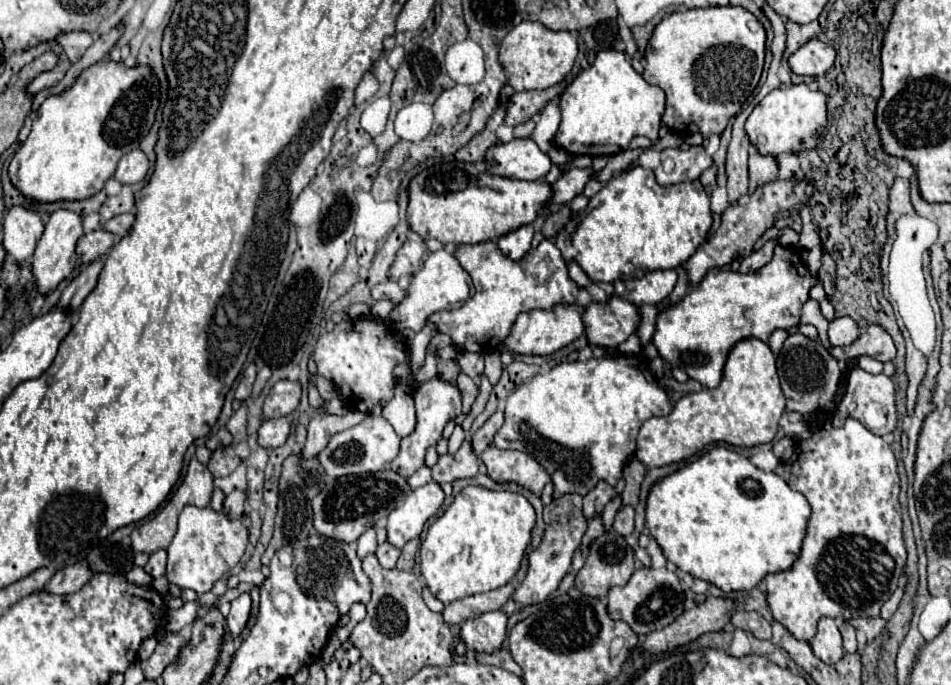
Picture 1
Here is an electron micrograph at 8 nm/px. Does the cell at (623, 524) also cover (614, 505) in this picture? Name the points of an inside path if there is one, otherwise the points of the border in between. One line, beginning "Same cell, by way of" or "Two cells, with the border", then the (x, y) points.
Two cells, with the border (612, 530), (613, 523), (615, 523), (615, 515), (622, 506)

